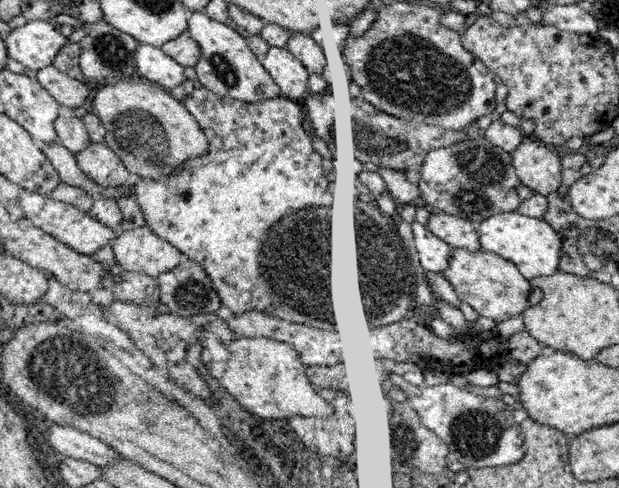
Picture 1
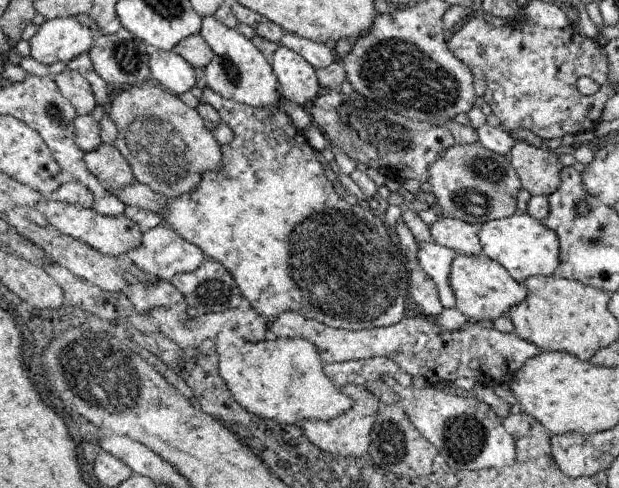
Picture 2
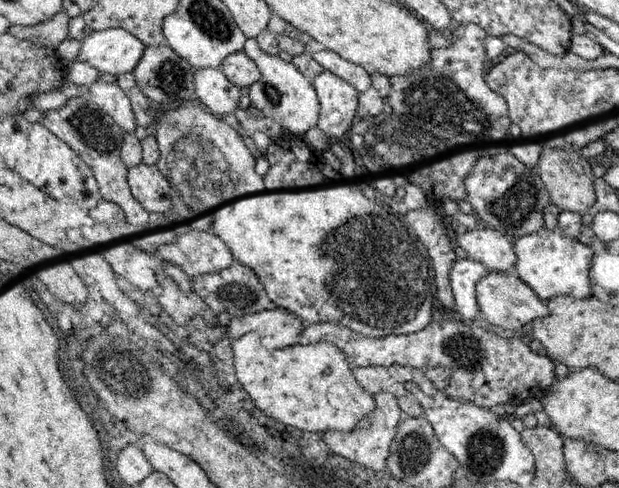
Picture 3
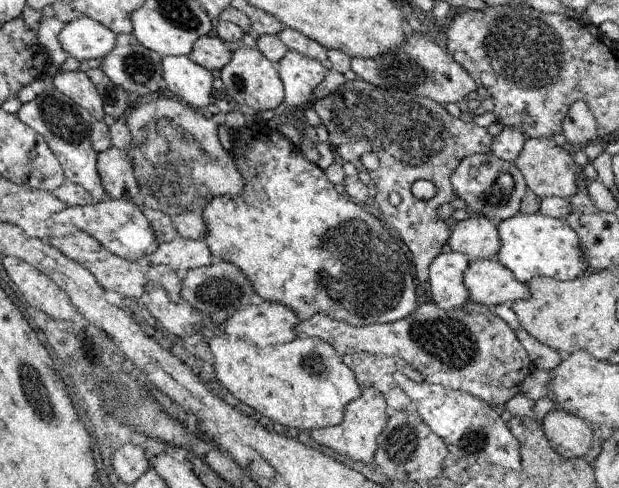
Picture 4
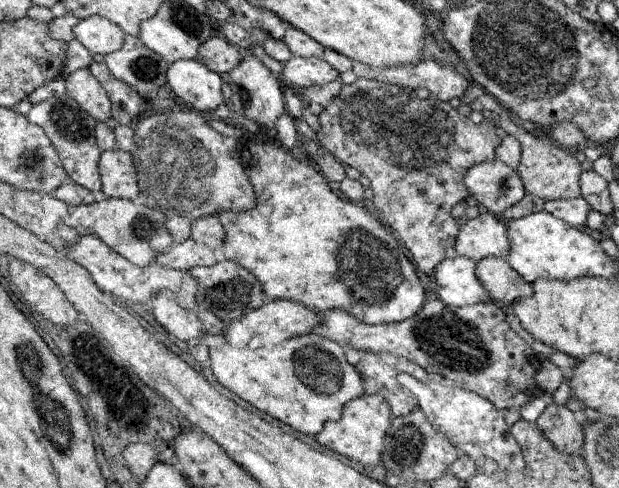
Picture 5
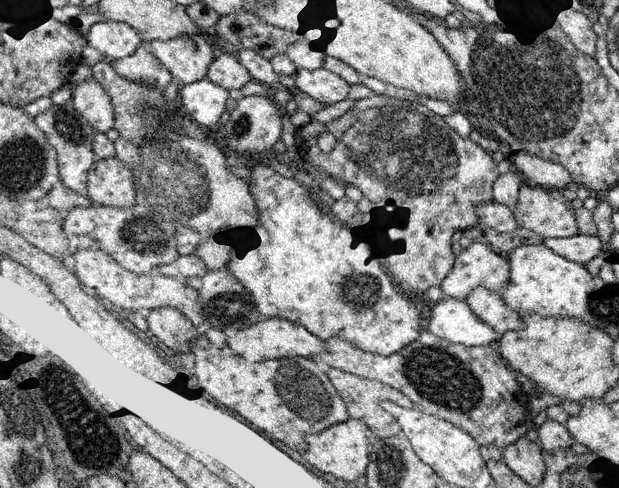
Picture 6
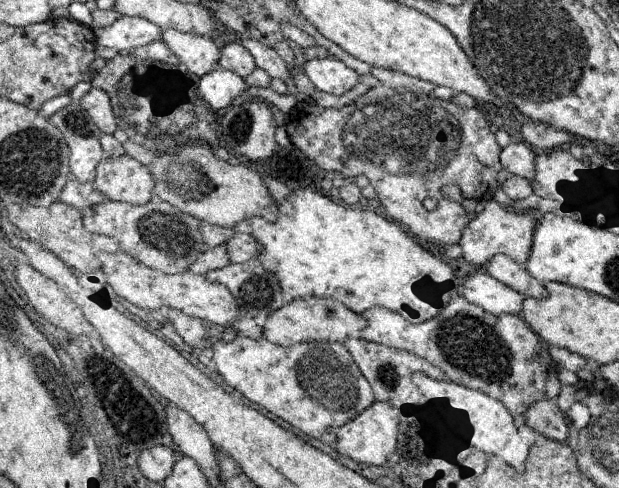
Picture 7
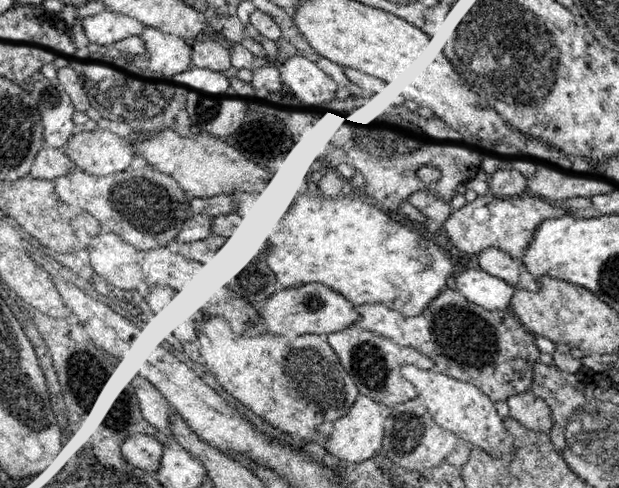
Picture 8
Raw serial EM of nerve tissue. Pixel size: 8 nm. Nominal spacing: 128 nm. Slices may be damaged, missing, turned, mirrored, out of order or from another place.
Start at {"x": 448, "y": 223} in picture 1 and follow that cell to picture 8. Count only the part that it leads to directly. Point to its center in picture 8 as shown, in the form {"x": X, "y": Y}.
{"x": 493, "y": 222}

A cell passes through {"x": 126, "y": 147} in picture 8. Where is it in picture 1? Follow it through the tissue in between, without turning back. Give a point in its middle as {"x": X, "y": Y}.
{"x": 97, "y": 161}

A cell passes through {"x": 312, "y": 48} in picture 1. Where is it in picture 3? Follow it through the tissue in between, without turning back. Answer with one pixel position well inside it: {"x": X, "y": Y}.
{"x": 357, "y": 76}

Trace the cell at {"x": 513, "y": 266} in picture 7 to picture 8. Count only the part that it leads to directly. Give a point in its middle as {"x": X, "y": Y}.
{"x": 497, "y": 262}

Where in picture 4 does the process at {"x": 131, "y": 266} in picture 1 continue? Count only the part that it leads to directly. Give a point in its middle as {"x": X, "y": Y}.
{"x": 182, "y": 255}

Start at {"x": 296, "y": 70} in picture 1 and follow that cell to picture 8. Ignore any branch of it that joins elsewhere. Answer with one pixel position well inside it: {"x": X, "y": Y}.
{"x": 308, "y": 82}

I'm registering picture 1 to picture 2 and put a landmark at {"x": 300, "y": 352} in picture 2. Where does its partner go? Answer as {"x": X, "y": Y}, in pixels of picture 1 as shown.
{"x": 282, "y": 354}

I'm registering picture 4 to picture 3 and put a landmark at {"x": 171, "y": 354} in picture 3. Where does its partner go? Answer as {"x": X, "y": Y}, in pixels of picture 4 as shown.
{"x": 152, "y": 355}

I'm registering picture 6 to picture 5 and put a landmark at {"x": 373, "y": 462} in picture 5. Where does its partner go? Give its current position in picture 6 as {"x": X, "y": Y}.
{"x": 349, "y": 479}

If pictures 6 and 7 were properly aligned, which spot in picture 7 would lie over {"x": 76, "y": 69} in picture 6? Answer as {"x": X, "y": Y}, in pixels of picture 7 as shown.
{"x": 75, "y": 67}

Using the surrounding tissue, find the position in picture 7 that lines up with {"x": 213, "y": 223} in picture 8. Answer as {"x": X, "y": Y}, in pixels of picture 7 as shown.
{"x": 249, "y": 253}

